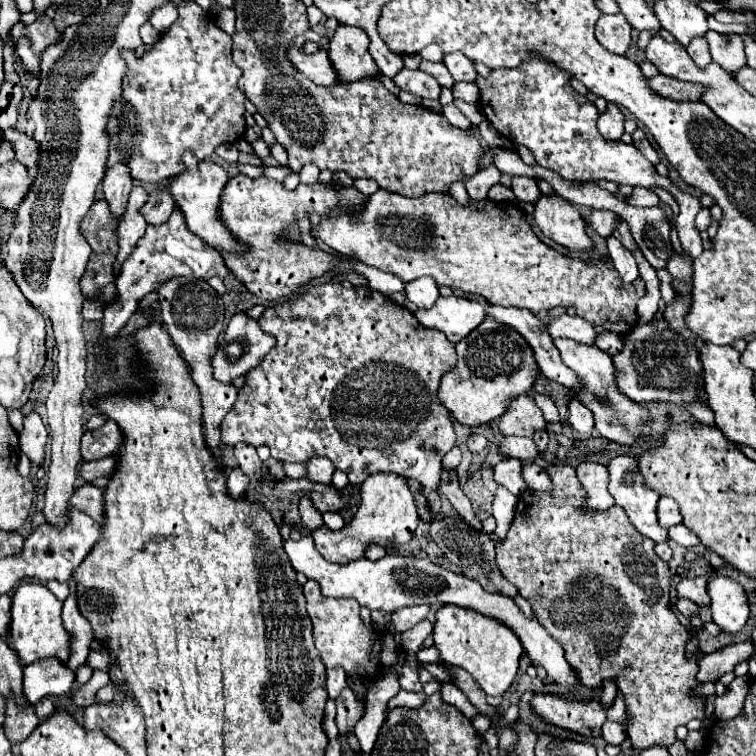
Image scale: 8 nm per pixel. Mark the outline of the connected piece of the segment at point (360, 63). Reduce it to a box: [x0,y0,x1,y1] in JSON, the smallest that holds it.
[328,25,378,83]

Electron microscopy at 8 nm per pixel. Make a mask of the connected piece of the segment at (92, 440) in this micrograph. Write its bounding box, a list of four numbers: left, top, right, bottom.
[82,419,124,461]

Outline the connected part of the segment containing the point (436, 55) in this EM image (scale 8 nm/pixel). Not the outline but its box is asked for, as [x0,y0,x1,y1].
[418,45,444,61]

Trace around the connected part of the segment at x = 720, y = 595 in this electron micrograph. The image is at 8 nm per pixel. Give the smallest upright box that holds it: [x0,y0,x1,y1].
[708,575,748,633]

